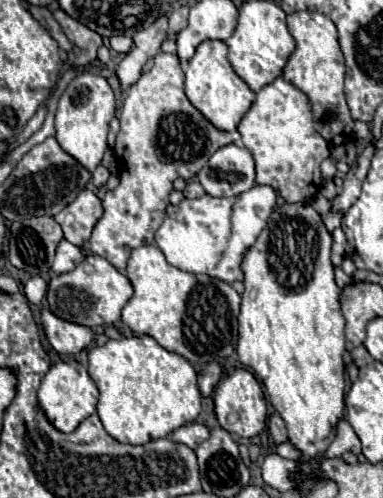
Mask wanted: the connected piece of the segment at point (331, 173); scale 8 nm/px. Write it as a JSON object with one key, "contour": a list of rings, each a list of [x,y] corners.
{"contour":[[[331,157],[324,160],[320,166],[323,181],[331,181],[337,172],[336,163]]]}

